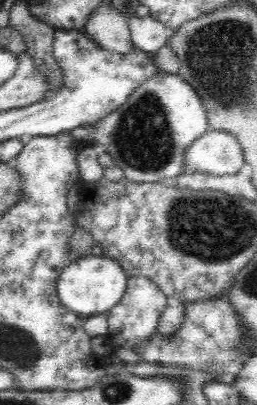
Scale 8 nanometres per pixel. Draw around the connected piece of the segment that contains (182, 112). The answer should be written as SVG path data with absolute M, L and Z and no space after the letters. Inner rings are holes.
M156 72L140 84L124 104L120 105L114 112L101 118L87 127L74 128L70 134L74 140L82 143L84 140L92 141L101 145L104 152L112 156L114 165L122 169L124 177L134 183L156 183L160 182L166 186L172 186L176 180L185 173L187 168L186 148L207 131L208 119L203 101L196 94L192 85L178 74Z

